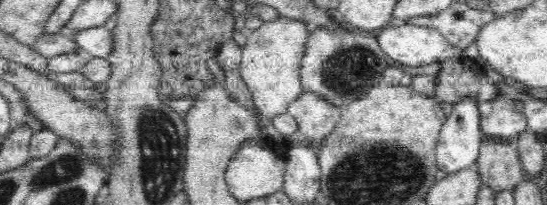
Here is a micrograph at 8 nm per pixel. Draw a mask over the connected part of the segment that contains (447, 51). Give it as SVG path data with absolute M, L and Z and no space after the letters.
M407 22L402 26L384 27L376 40L392 62L406 66L441 62L463 54L463 49L452 46L434 28L413 26Z

